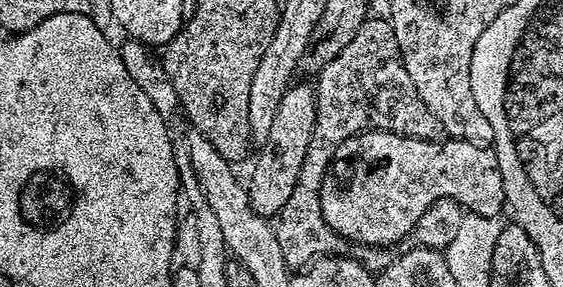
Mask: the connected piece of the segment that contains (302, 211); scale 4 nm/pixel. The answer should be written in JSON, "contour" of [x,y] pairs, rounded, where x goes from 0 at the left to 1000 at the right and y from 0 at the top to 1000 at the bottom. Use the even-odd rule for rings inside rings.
{"contour":[[[659,56],[648,63],[643,98],[629,111],[629,139],[622,139],[622,153],[615,153],[615,167],[607,167],[586,223],[568,240],[558,310],[563,404],[531,599],[528,683],[508,704],[487,774],[501,906],[508,906],[515,934],[538,934],[563,899],[606,882],[607,833],[575,763],[579,732],[572,725],[568,662],[597,523],[615,484],[645,467],[648,453],[689,453],[694,467],[718,467],[723,481],[758,495],[776,491],[789,467],[785,432],[778,432],[778,404],[750,362],[750,334],[742,334],[742,307],[735,307],[728,251],[721,251],[721,223],[691,70]]]}

